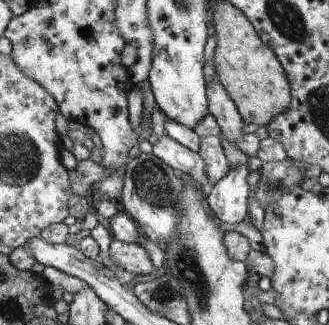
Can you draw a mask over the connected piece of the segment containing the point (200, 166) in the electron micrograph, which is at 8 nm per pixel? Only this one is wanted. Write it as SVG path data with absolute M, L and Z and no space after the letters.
M165 132L153 142L153 152L177 171L188 174L200 183L206 196L212 192L214 183L209 179L206 161L199 152L181 146L176 139Z

